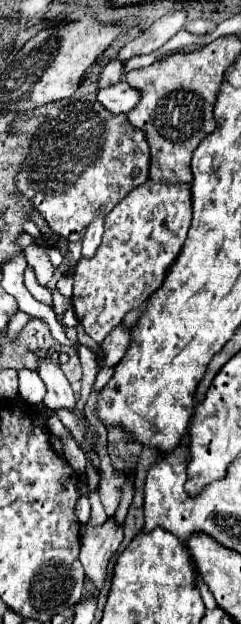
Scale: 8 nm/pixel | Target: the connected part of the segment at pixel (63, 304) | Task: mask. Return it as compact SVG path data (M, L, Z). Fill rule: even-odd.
M57 290L52 291L52 302L54 306L53 310L58 320L66 310L72 307L72 300L60 294Z

